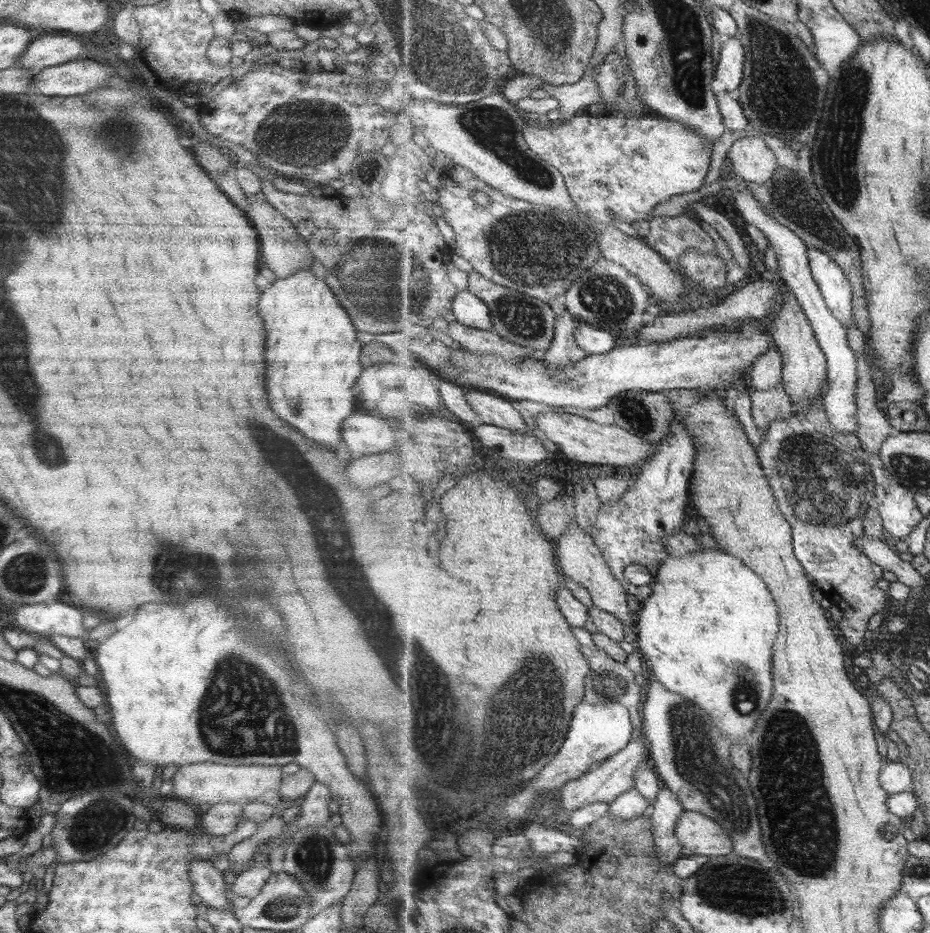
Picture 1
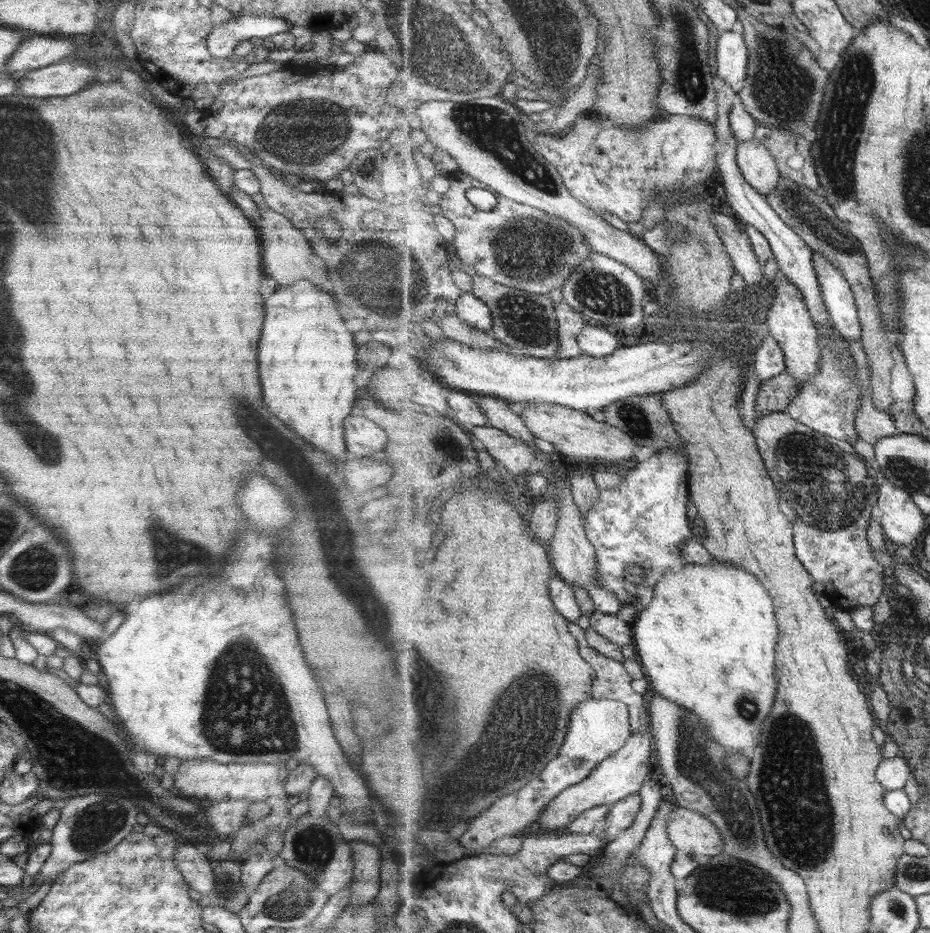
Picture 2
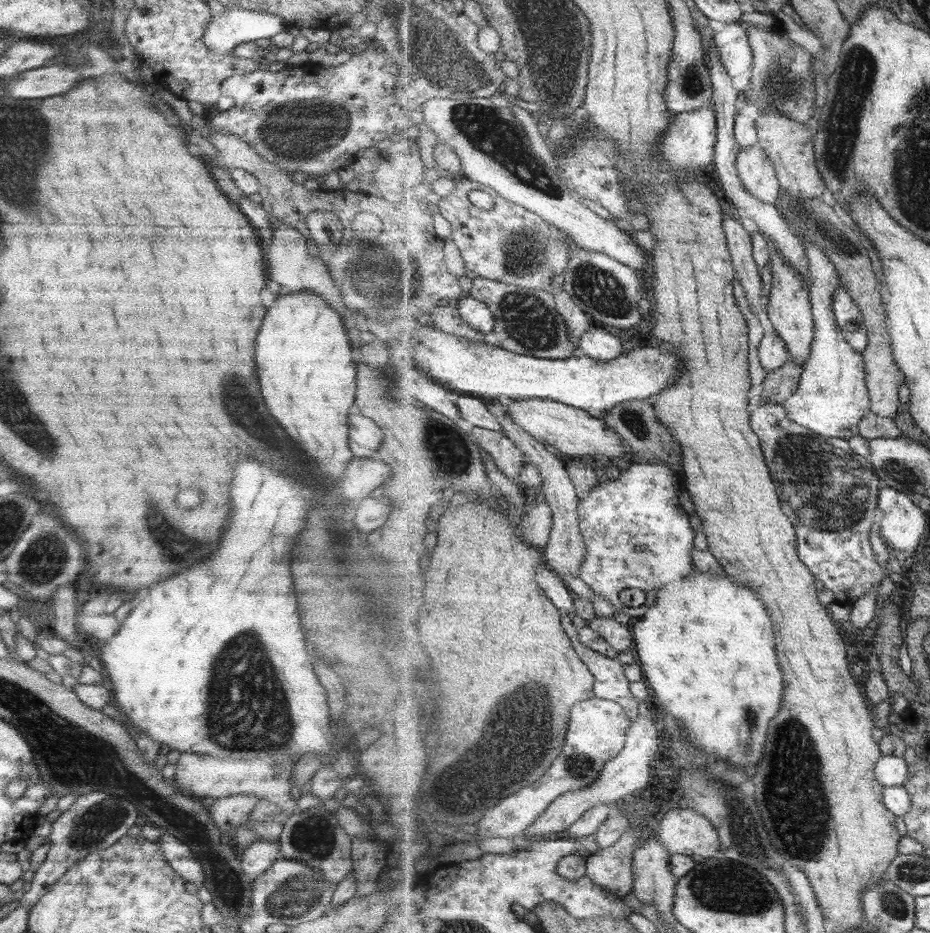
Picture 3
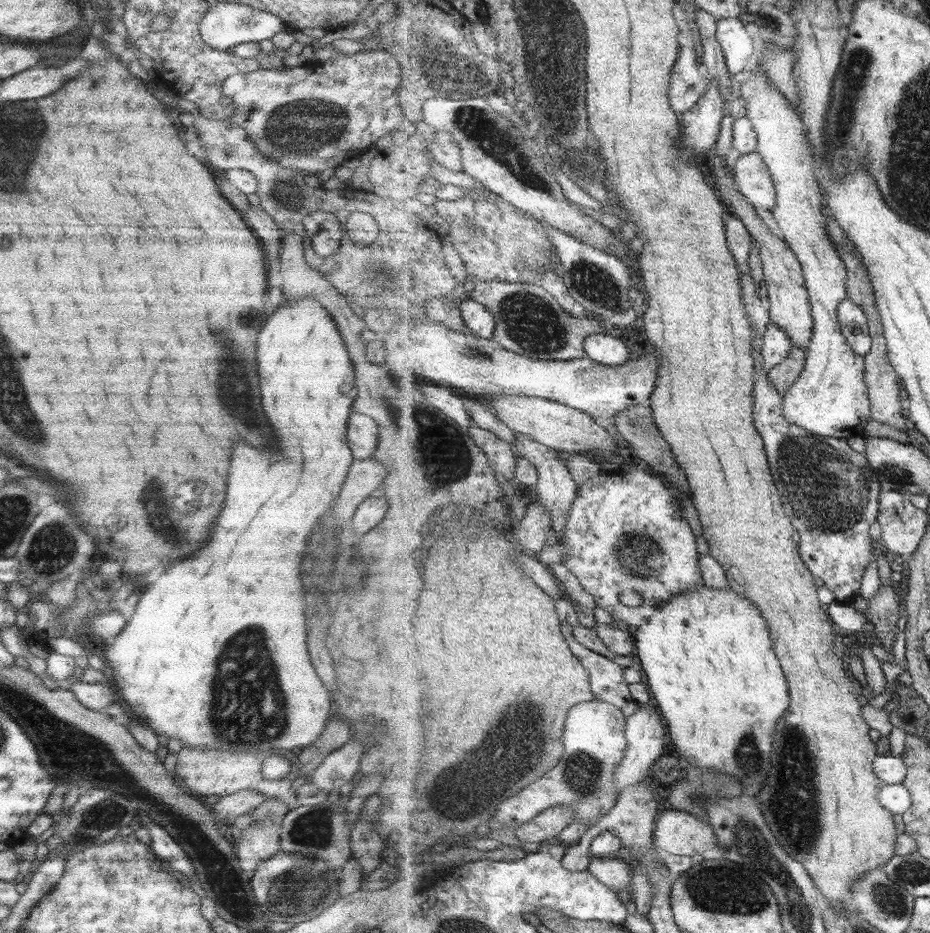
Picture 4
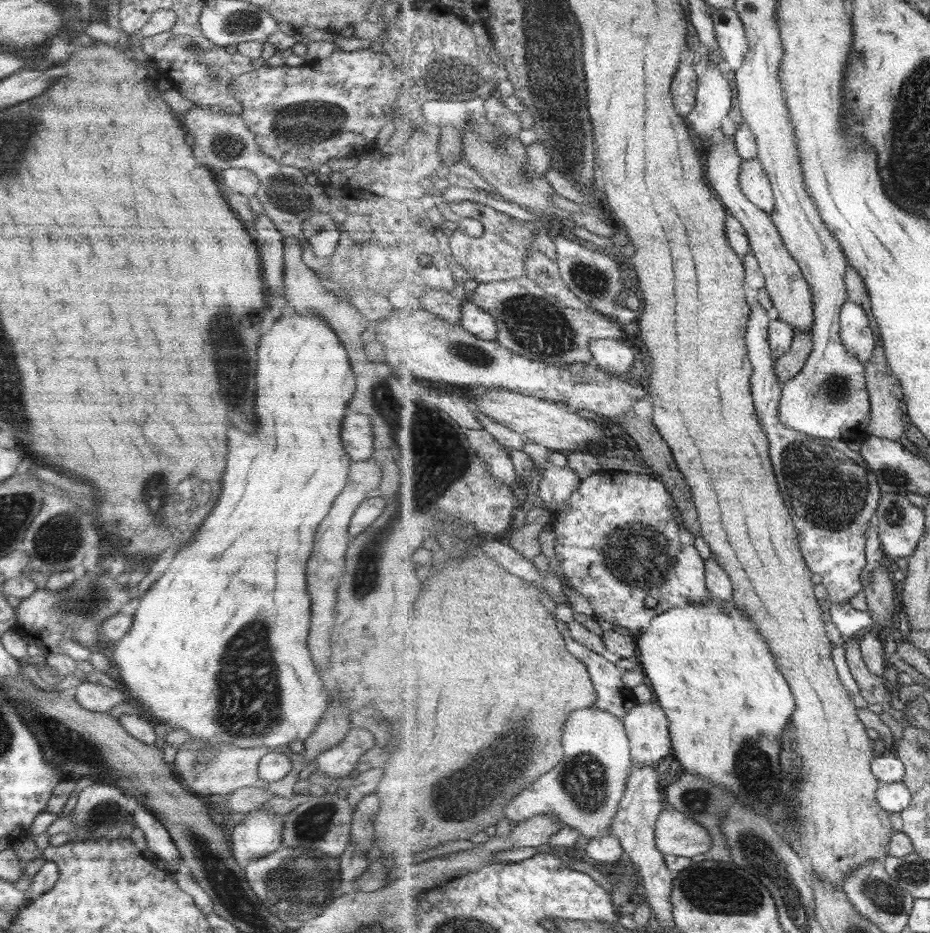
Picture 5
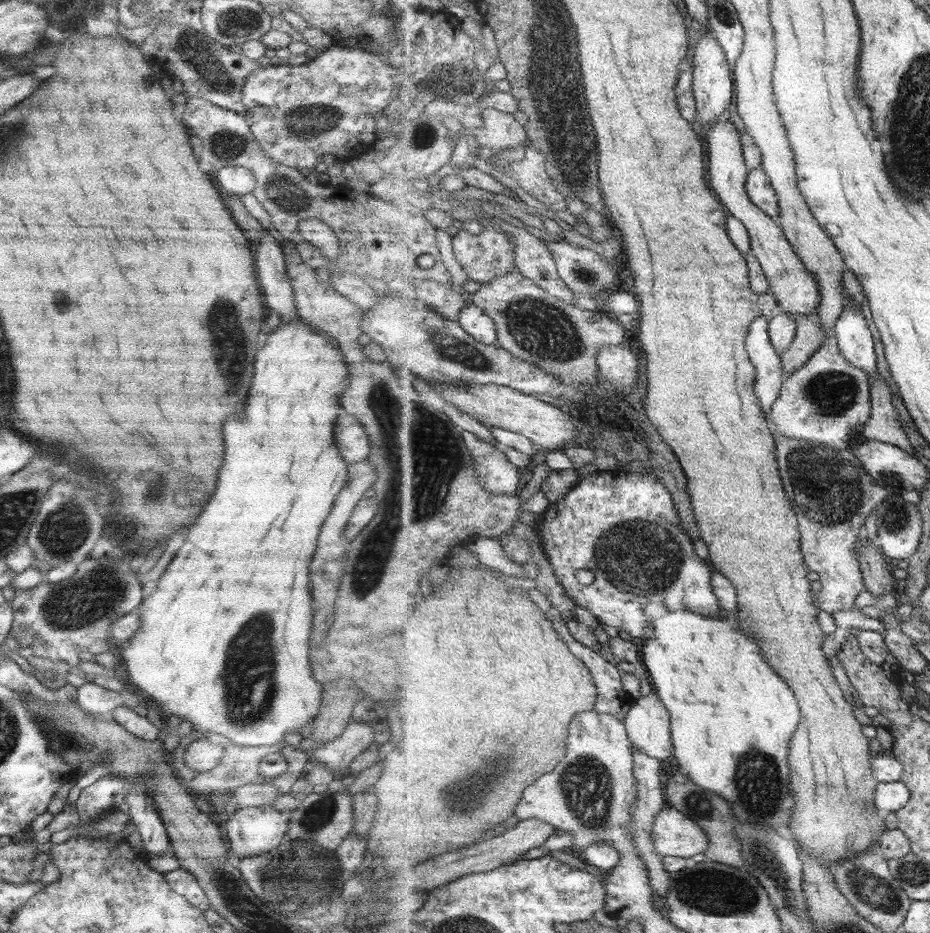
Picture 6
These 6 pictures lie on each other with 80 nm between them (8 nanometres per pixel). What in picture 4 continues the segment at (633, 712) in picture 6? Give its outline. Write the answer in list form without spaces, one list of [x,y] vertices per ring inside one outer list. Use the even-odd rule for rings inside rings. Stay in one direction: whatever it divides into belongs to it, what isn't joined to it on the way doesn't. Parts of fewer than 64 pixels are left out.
[[[646,706],[644,709],[639,709],[633,716],[626,717],[626,719],[626,737],[628,738],[629,746],[624,759],[616,766],[614,772],[615,790],[619,792],[619,795],[626,788],[631,788],[638,782],[645,780],[649,770],[652,770],[653,764],[661,756],[669,753],[667,750],[671,750],[671,745],[667,745],[670,744],[669,728],[658,708]]]

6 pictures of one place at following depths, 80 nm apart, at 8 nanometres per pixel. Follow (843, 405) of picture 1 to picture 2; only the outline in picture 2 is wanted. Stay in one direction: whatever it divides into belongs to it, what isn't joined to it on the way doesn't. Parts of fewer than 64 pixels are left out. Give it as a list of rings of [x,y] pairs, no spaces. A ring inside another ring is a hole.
[[[721,82],[720,90],[718,92],[715,91],[715,94],[717,94],[717,106],[719,106],[719,109],[717,109],[717,123],[715,123],[719,142],[715,148],[718,150],[718,170],[720,171],[720,182],[727,196],[726,199],[736,213],[736,217],[743,224],[753,225],[767,237],[772,246],[778,268],[789,279],[789,282],[792,282],[803,294],[803,298],[818,328],[818,333],[829,335],[831,333],[831,328],[829,327],[834,325],[834,322],[824,303],[822,288],[819,284],[818,274],[812,259],[814,250],[773,210],[773,207],[767,202],[766,196],[761,196],[745,180],[736,159],[739,139],[734,135],[733,129],[731,129],[731,121],[729,121],[731,108],[733,108],[735,100],[739,99],[738,95],[735,96],[735,92],[733,92],[730,85],[725,82]]]

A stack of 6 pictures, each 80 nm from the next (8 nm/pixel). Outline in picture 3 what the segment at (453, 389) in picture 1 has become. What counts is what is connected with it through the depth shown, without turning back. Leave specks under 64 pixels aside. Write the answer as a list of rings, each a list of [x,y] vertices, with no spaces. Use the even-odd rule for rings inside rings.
[[[461,393],[458,397],[457,406],[462,418],[475,427],[504,432],[500,420],[489,410],[486,400]]]

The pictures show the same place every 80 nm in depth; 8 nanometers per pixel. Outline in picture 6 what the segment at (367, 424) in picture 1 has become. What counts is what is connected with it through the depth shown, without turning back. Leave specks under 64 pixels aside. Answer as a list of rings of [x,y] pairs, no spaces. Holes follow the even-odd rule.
[[[339,413],[333,434],[338,453],[347,464],[362,461],[369,454],[370,446],[364,428],[350,414]]]

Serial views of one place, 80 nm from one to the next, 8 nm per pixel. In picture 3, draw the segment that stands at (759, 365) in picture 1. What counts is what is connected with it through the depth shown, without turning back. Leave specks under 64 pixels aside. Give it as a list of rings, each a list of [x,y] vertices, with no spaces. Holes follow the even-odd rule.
[[[766,318],[763,319],[762,326],[765,332],[758,346],[760,364],[767,372],[773,372],[785,366],[791,358],[785,341]]]

